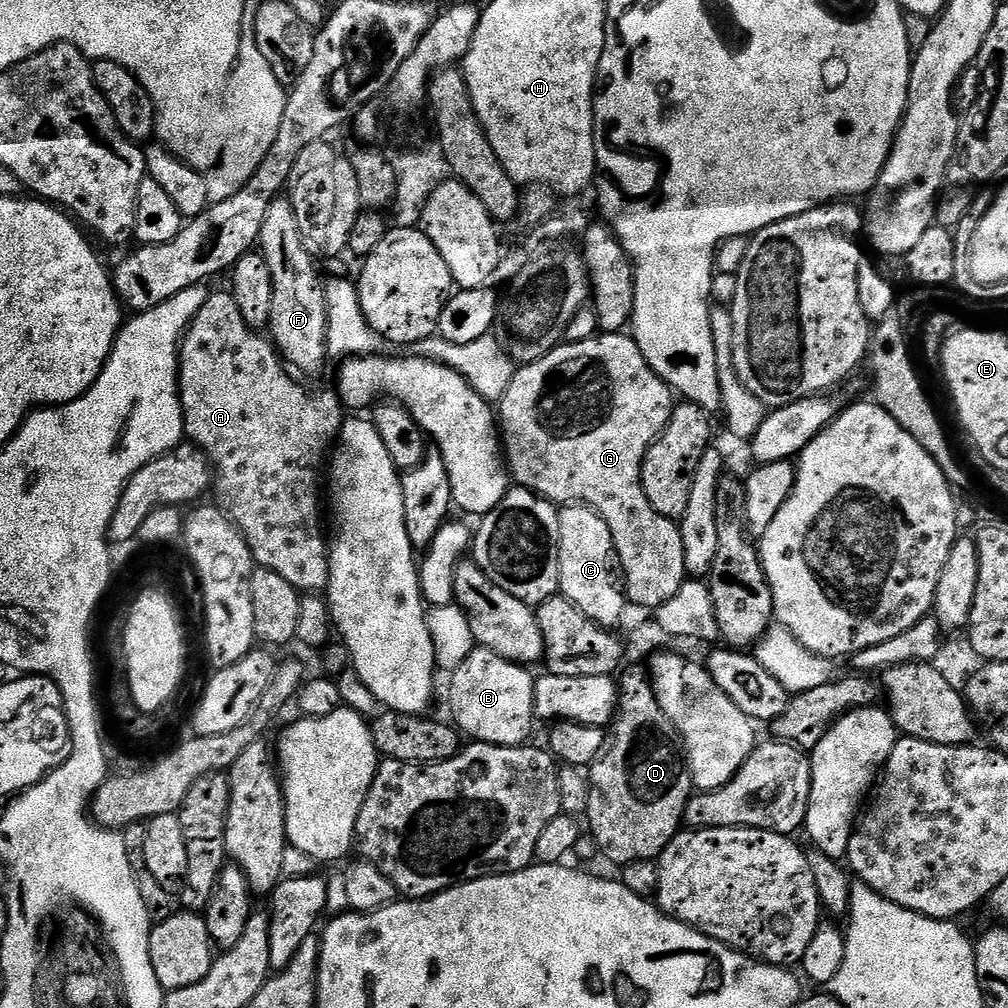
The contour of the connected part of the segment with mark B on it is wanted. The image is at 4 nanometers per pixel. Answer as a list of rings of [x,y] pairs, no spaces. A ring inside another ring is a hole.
[[[473,647],[472,652],[451,673],[452,716],[455,727],[465,737],[482,744],[501,744],[511,748],[523,745],[536,716],[534,690],[536,680],[529,669],[515,664],[488,648]]]

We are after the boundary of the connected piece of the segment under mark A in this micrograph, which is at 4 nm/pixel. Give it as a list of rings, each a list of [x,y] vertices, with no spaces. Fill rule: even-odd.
[[[213,291],[209,295],[206,306],[198,310],[192,320],[192,325],[184,333],[180,341],[180,404],[184,407],[184,434],[196,447],[201,448],[208,456],[208,462],[214,473],[215,503],[220,511],[225,512],[233,526],[242,534],[246,546],[250,546],[253,561],[266,570],[274,570],[274,574],[286,578],[290,586],[294,586],[304,594],[320,594],[327,589],[330,578],[330,562],[328,561],[329,541],[324,541],[324,528],[320,525],[320,488],[322,492],[322,477],[326,472],[326,461],[333,451],[340,434],[340,427],[346,419],[346,409],[340,402],[339,395],[332,392],[307,392],[300,384],[292,381],[293,373],[286,370],[286,365],[280,358],[275,344],[267,335],[257,329],[246,326],[242,313],[238,310],[238,302],[234,302],[231,291]]]

